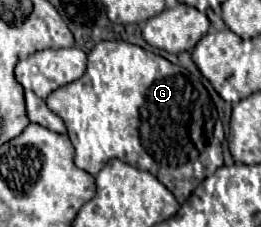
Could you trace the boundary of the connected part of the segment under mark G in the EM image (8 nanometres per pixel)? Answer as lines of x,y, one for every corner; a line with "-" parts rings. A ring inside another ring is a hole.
99,42
89,52
87,72
79,80
51,92
47,106
67,126
69,138
75,146
75,166
91,176
97,176
107,160
119,158
133,168
151,172
167,190
173,192
177,202
183,204
207,176
209,164
215,162
211,172
223,166
223,124
201,80
195,80
185,68
171,64
163,56
147,52
141,46
129,42

